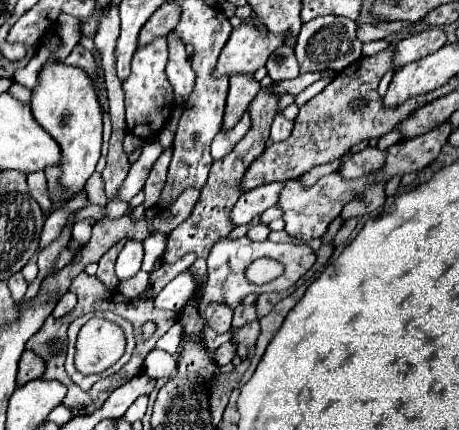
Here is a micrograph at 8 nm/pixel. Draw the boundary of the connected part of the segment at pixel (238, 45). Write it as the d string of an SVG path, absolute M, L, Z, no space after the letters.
M248 22L232 30L226 46L220 52L218 64L214 68L214 78L236 76L236 74L254 74L262 68L274 48L282 46L278 34L260 34L260 30Z

